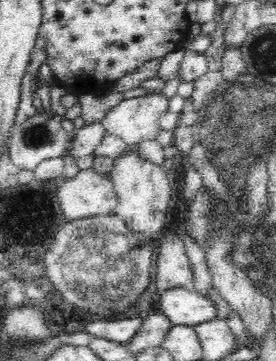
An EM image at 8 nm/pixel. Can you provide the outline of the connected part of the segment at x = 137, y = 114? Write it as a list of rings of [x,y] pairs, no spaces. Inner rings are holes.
[[[151,91],[140,97],[123,99],[112,107],[100,122],[106,133],[117,135],[128,146],[156,139],[159,120],[169,110],[169,97],[160,91]]]

